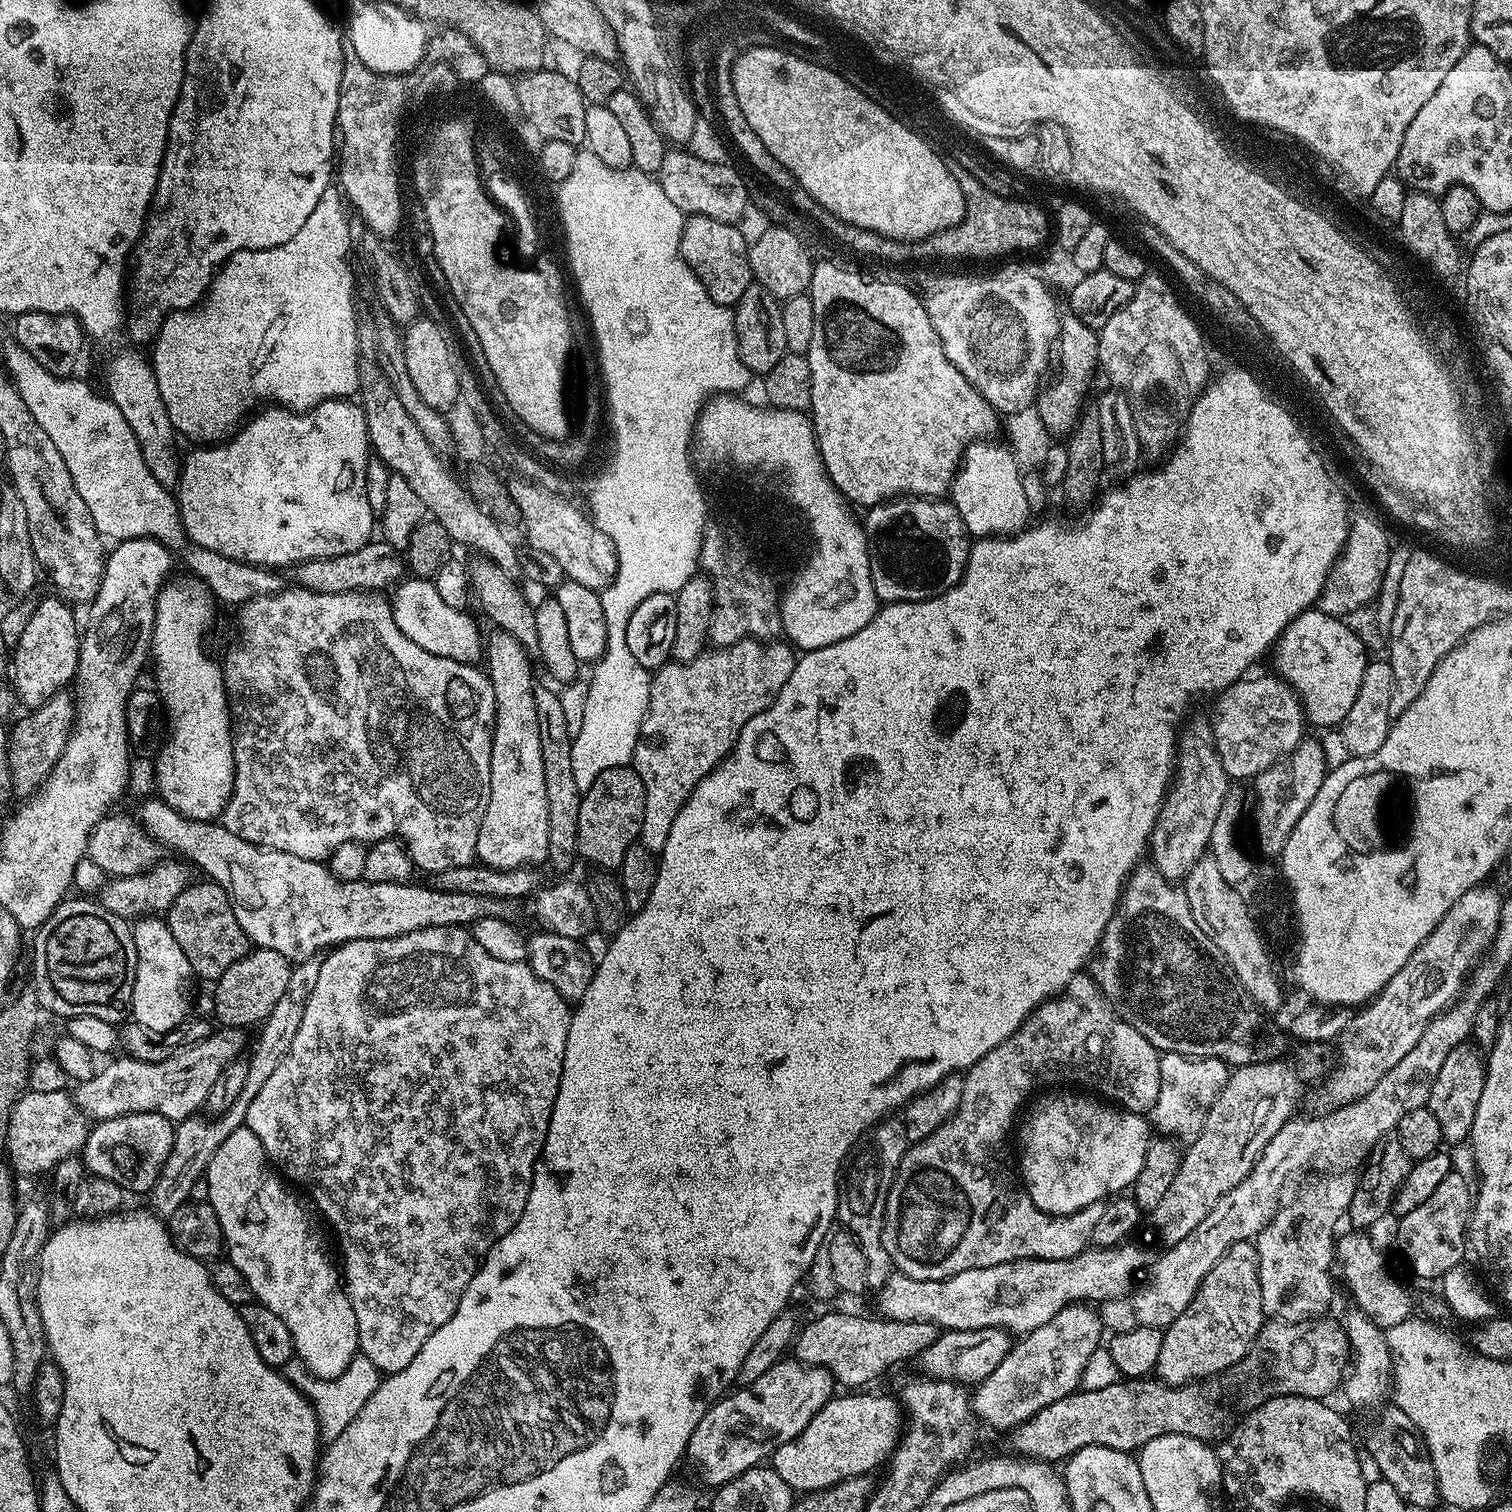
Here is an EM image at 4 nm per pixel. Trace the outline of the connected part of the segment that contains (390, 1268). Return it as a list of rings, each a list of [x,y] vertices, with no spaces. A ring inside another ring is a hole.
[[[462,926],[426,927],[422,930],[414,930],[410,934],[381,940],[351,940],[331,949],[320,960],[318,983],[315,984],[314,990],[310,990],[310,998],[306,998],[306,1006],[302,1010],[302,1023],[298,1025],[298,1034],[294,1034],[294,1042],[290,1042],[290,1050],[286,1050],[286,1058],[282,1058],[282,1062],[278,1062],[274,1074],[270,1074],[270,1079],[263,1084],[262,1090],[258,1090],[254,1102],[250,1102],[250,1110],[246,1110],[244,1124],[254,1134],[258,1134],[258,1142],[262,1142],[268,1159],[272,1161],[273,1165],[293,1185],[301,1184],[301,1186],[296,1186],[307,1193],[315,1211],[325,1221],[328,1219],[332,1223],[332,1228],[336,1231],[337,1238],[340,1239],[340,1248],[344,1251],[342,1280],[346,1285],[348,1301],[354,1306],[354,1318],[358,1326],[358,1342],[360,1343],[359,1351],[366,1358],[370,1358],[370,1362],[374,1362],[374,1366],[380,1373],[391,1374],[398,1370],[406,1370],[406,1366],[410,1366],[410,1362],[414,1362],[414,1354],[418,1354],[418,1350],[422,1350],[426,1338],[430,1338],[430,1334],[434,1334],[434,1330],[438,1330],[438,1326],[442,1326],[458,1310],[458,1302],[462,1298],[466,1286],[470,1286],[474,1274],[480,1269],[480,1261],[483,1260],[484,1255],[516,1225],[518,1218],[522,1218],[522,1214],[526,1210],[526,1198],[530,1194],[536,1161],[540,1159],[540,1152],[544,1149],[544,1133],[547,1132],[548,1123],[552,1117],[556,1092],[560,1089],[560,1075],[565,1060],[566,1034],[570,1030],[571,1021],[572,1012],[569,1001],[564,1000],[562,994],[558,994],[558,990],[554,990],[554,986],[550,986],[550,982],[542,982],[542,978],[538,978],[526,962],[505,962],[505,960],[498,960],[491,956],[482,948],[482,945],[476,942],[469,929]]]

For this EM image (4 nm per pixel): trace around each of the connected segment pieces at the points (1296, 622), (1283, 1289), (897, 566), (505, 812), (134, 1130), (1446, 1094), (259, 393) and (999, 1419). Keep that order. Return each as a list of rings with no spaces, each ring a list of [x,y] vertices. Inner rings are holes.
[[[1309,610],[1298,614],[1276,641],[1275,675],[1292,685],[1304,706],[1305,721],[1319,730],[1343,725],[1354,698],[1358,698],[1362,674],[1366,674],[1370,659],[1359,634],[1346,623],[1339,616]]]
[[[1332,1170],[1326,1174],[1324,1194],[1316,1194],[1314,1210],[1282,1210],[1278,1218],[1273,1218],[1254,1237],[1264,1310],[1281,1322],[1308,1322],[1323,1317],[1332,1304],[1336,1227],[1345,1223],[1356,1184],[1330,1182],[1330,1178],[1350,1178],[1350,1170]]]
[[[893,498],[871,505],[867,512],[868,517],[863,517],[862,523],[868,539],[870,578],[874,582],[877,601],[897,604],[929,600],[956,587],[964,577],[970,551],[970,533],[955,504],[944,498]]]
[[[493,631],[492,637],[486,640],[486,660],[488,668],[486,675],[492,682],[494,690],[494,706],[496,707],[496,721],[492,723],[492,749],[490,750],[490,794],[486,814],[482,818],[482,826],[478,830],[476,843],[476,860],[490,868],[522,868],[525,866],[540,866],[548,859],[548,811],[546,810],[546,774],[542,774],[542,742],[538,742],[538,714],[534,710],[534,681],[532,681],[532,664],[528,652],[519,644],[517,638],[504,631]]]
[[[135,1112],[95,1123],[85,1135],[82,1159],[93,1176],[108,1179],[126,1192],[149,1193],[173,1148],[175,1125],[164,1115]]]
[[[1465,1042],[1454,1046],[1450,1054],[1446,1054],[1446,1062],[1442,1062],[1442,1070],[1438,1070],[1438,1078],[1434,1078],[1434,1086],[1430,1090],[1430,1098],[1426,1107],[1438,1118],[1438,1126],[1444,1135],[1443,1143],[1460,1144],[1469,1139],[1474,1126],[1474,1110],[1478,1110],[1478,1098],[1482,1098],[1484,1085],[1485,1057],[1475,1043]]]
[[[346,274],[332,280],[218,280],[213,276],[212,285],[202,303],[204,305],[197,312],[165,315],[164,321],[160,323],[160,331],[156,333],[151,345],[152,352],[150,351],[152,374],[158,382],[158,394],[162,394],[162,402],[170,414],[172,427],[181,437],[189,436],[192,440],[200,440],[196,442],[223,441],[257,407],[256,396],[264,400],[260,402],[275,402],[299,414],[309,408],[317,408],[324,400],[352,398],[359,393],[362,357],[358,351],[358,319],[356,320],[356,300],[352,297],[351,275]]]
[[[1073,1302],[1058,1310],[1058,1314],[1050,1318],[1050,1322],[1038,1326],[1033,1332],[1017,1339],[1001,1365],[986,1379],[975,1385],[974,1411],[977,1417],[983,1423],[985,1420],[992,1428],[1011,1430],[1017,1424],[1029,1420],[1038,1410],[1072,1395],[1081,1387],[1080,1379],[1086,1370],[1086,1362],[1090,1362],[1090,1354],[1094,1354],[1094,1350],[1101,1347],[1100,1332],[1102,1333],[1102,1321],[1095,1307],[1084,1302]]]

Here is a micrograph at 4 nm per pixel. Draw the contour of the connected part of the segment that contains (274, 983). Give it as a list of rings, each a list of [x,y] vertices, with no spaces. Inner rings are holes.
[[[253,947],[230,970],[226,970],[215,981],[216,997],[212,1004],[216,1007],[216,1016],[221,1020],[223,1027],[228,1030],[248,1030],[248,1027],[259,1026],[274,1010],[278,1003],[278,998],[282,998],[282,993],[286,990],[286,985],[290,982],[293,961],[287,960],[278,950],[269,948]]]

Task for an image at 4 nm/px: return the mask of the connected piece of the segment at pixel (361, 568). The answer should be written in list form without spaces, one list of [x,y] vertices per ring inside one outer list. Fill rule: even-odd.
[[[376,538],[350,554],[303,560],[301,564],[291,565],[291,572],[293,585],[318,594],[375,592],[388,587],[391,589],[405,575],[406,560],[397,549],[384,543],[383,539]]]

